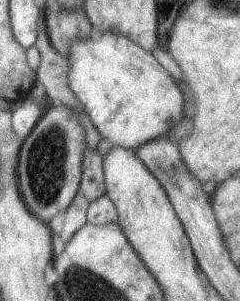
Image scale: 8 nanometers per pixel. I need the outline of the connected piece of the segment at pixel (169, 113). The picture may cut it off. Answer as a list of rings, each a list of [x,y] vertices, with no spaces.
[[[101,32],[99,36],[91,35],[85,40],[75,40],[69,50],[69,86],[79,102],[83,104],[95,128],[102,138],[107,138],[115,146],[135,151],[149,140],[168,136],[169,130],[177,126],[185,115],[185,96],[178,81],[139,44],[131,42],[129,36]]]

